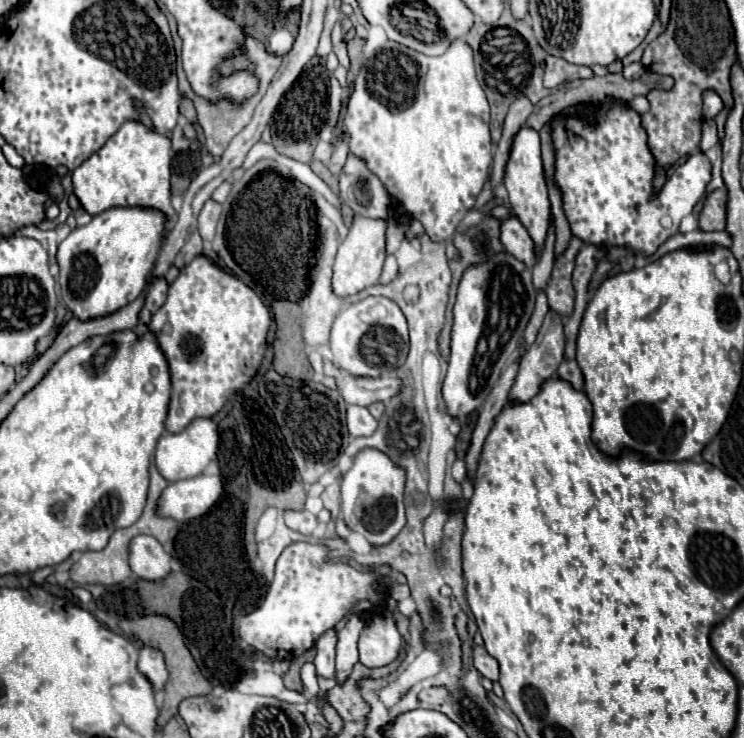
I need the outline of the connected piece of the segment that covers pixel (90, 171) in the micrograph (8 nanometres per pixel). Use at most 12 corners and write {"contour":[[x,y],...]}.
{"contour":[[125,122],[73,172],[91,216],[155,208],[171,224],[171,140]]}

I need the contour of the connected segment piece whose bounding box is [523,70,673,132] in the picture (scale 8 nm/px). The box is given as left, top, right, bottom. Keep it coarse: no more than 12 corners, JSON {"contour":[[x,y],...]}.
{"contour":[[647,70],[571,80],[537,102],[523,126],[539,132],[561,110],[607,96],[631,100],[673,78]]}

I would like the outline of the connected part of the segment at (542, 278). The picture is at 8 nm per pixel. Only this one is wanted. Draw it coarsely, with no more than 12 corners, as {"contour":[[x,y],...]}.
{"contour":[[553,220],[545,240],[543,254],[533,268],[537,290],[547,286],[553,268]]}

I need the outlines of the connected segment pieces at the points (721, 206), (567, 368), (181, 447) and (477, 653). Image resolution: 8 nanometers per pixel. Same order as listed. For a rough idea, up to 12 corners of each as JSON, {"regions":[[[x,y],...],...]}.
{"regions":[[[713,190],[703,202],[699,228],[725,228],[725,190]],[[563,360],[557,378],[583,390],[583,374],[575,360]],[[195,418],[159,440],[163,478],[199,476],[215,458],[213,418]],[[475,646],[475,668],[491,682],[499,680],[499,664],[483,646]]]}

